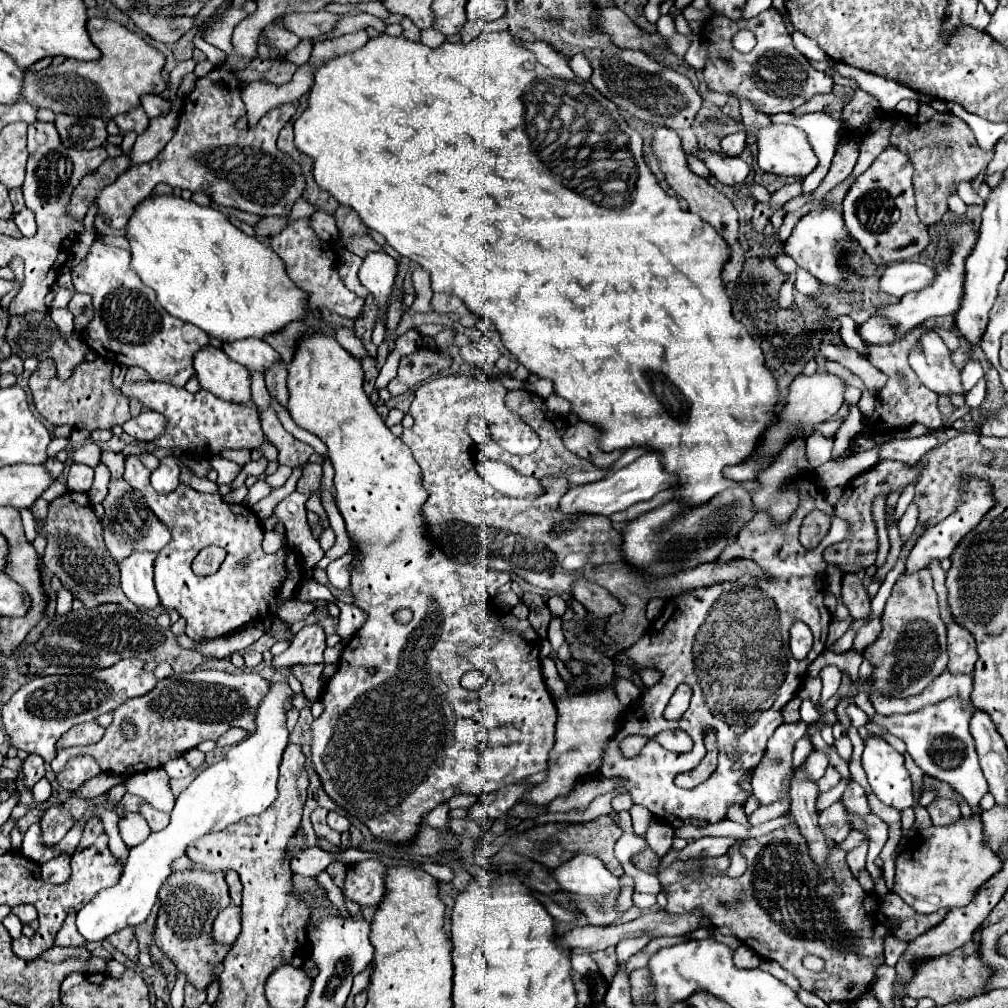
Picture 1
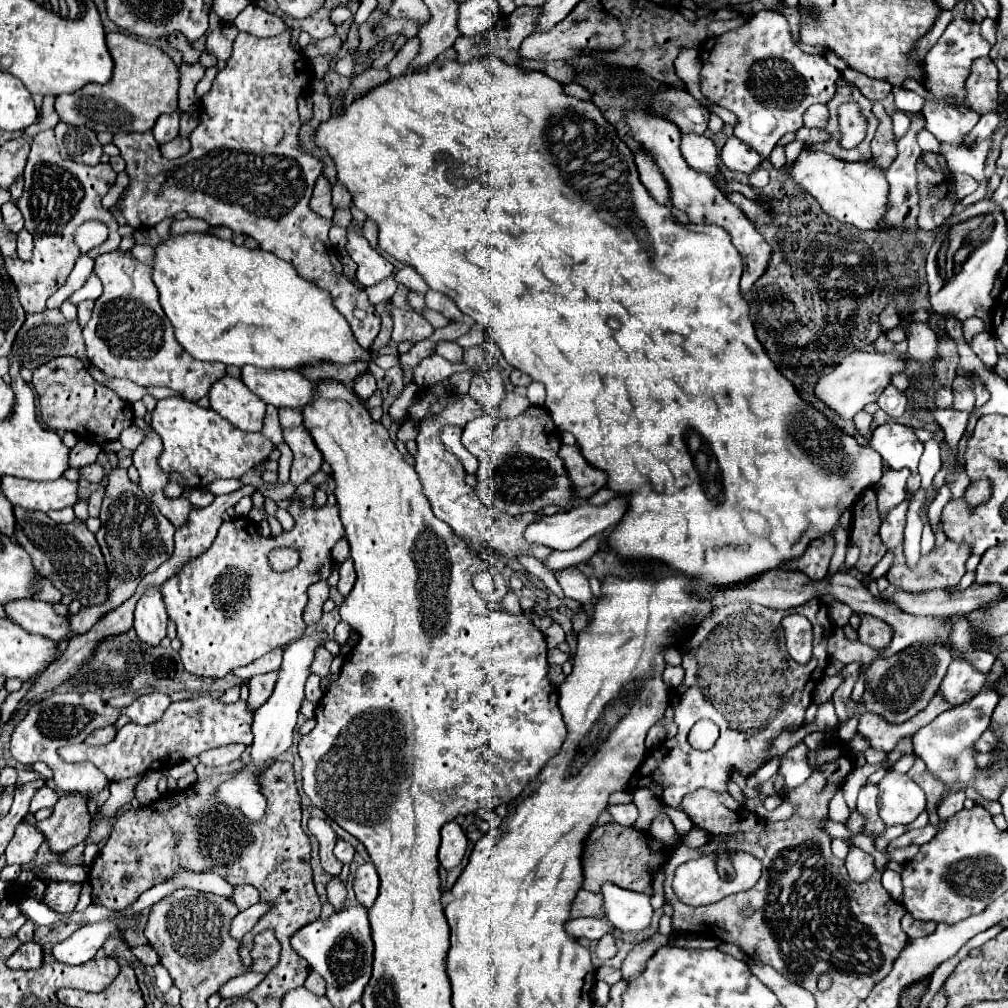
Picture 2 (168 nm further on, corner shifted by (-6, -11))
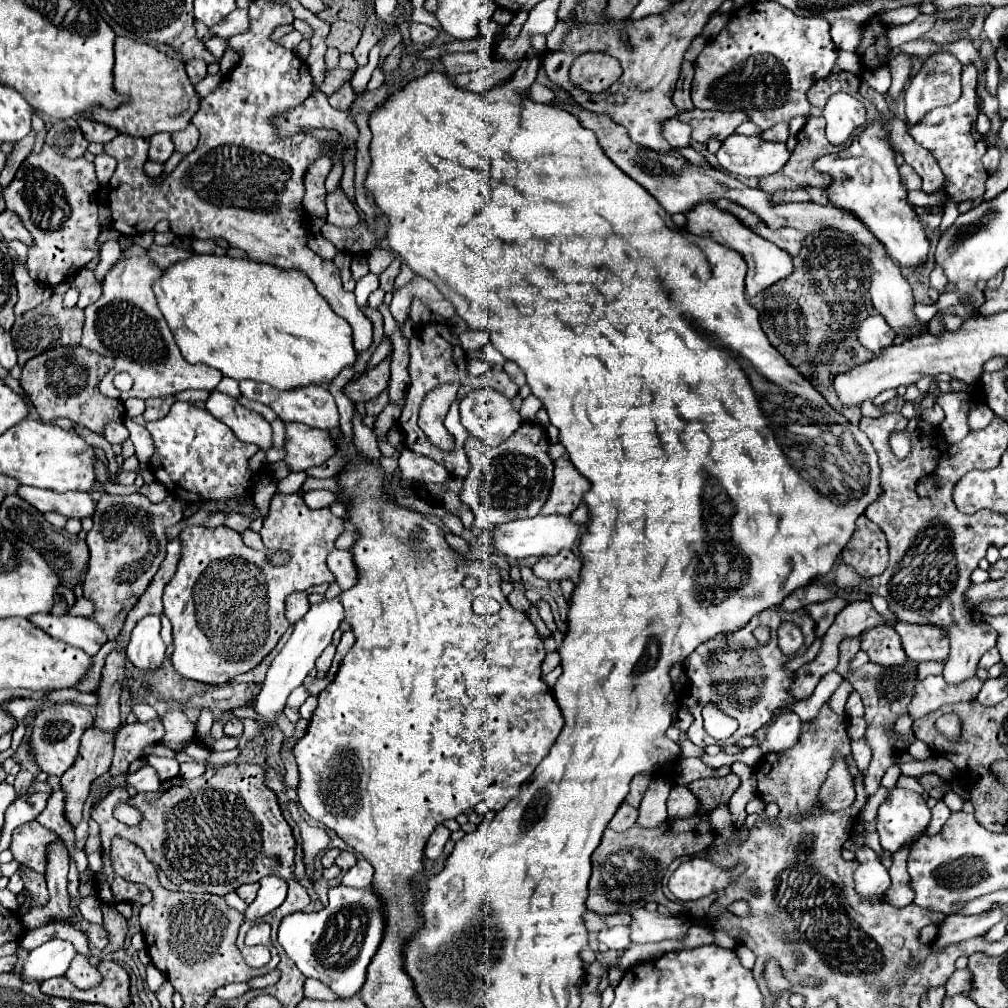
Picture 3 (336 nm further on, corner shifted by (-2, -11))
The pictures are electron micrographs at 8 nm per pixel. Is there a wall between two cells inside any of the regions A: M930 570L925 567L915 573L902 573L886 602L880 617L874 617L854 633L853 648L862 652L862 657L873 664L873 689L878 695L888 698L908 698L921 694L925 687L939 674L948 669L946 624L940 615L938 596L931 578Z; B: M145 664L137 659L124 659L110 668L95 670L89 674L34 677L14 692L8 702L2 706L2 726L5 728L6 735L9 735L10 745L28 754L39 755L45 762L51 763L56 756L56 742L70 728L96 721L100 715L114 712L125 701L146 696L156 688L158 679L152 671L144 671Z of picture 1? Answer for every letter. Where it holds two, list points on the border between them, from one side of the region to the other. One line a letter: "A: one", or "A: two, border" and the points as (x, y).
A: two, border (880, 616), (882, 625), (880, 634), (863, 652)
B: one

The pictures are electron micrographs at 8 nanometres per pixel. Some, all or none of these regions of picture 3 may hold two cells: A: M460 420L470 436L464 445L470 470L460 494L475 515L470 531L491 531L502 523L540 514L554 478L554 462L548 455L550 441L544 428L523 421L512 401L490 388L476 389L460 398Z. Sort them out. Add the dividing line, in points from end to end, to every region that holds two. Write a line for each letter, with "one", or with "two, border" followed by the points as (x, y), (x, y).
A: two, border (523, 421), (501, 443), (493, 447), (487, 447), (475, 436), (470, 436)

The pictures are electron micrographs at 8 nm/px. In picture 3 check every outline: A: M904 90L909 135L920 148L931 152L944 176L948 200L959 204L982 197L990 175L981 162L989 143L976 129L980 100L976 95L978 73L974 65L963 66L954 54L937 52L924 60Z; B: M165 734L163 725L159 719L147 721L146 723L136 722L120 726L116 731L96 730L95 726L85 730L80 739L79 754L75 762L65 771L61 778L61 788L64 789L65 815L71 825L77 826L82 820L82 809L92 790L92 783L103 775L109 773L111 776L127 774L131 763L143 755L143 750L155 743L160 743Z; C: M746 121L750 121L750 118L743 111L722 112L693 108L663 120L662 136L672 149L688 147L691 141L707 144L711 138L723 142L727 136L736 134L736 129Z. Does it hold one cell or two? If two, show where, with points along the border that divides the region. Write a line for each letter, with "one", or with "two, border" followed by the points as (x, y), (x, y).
A: two, border (964, 66), (960, 74), (961, 94), (959, 97), (950, 104), (931, 108), (908, 128)
B: two, border (116, 731), (112, 751), (108, 771)
C: two, border (678, 116), (680, 120), (690, 127), (691, 140)

